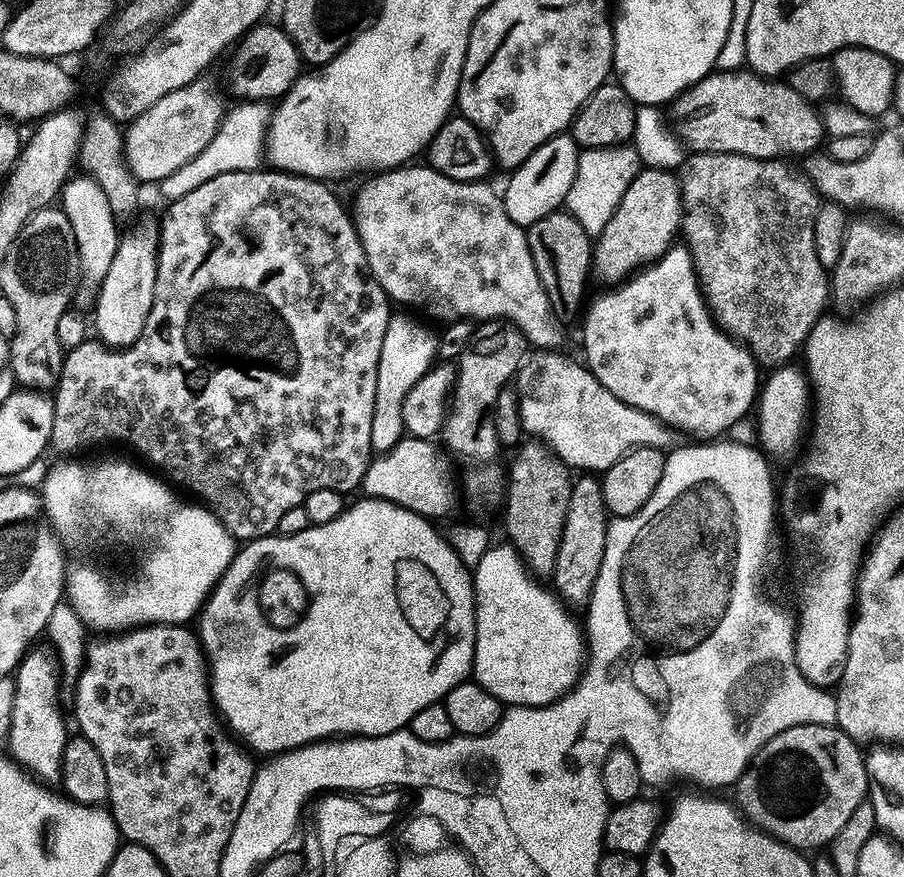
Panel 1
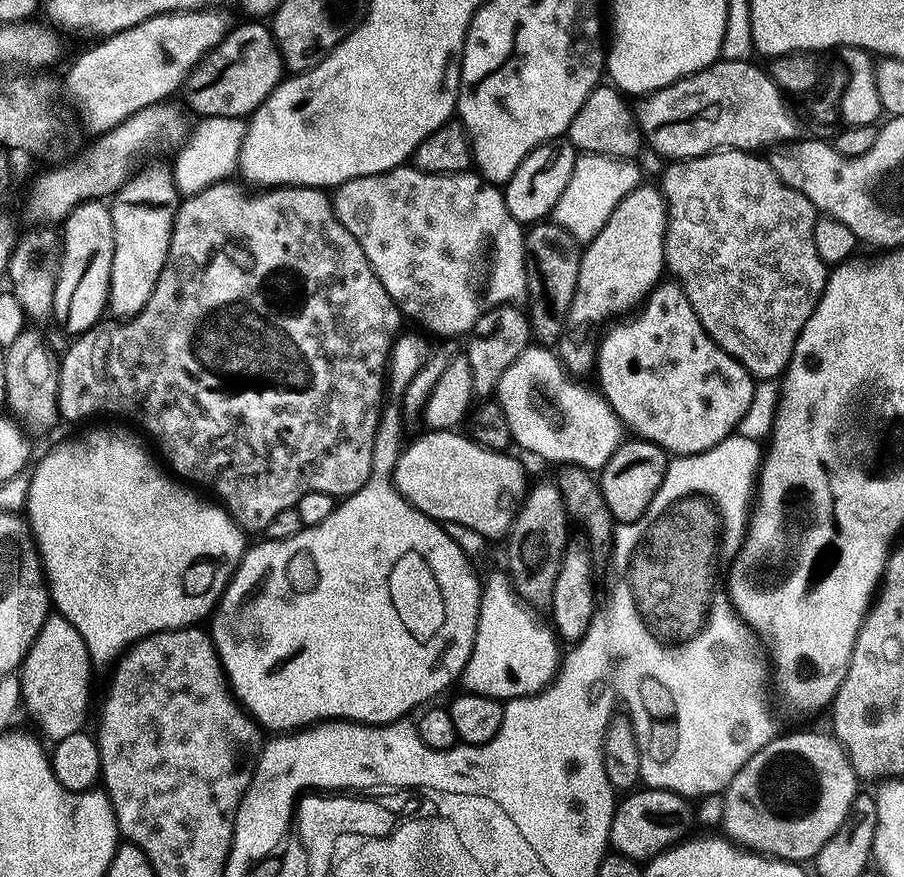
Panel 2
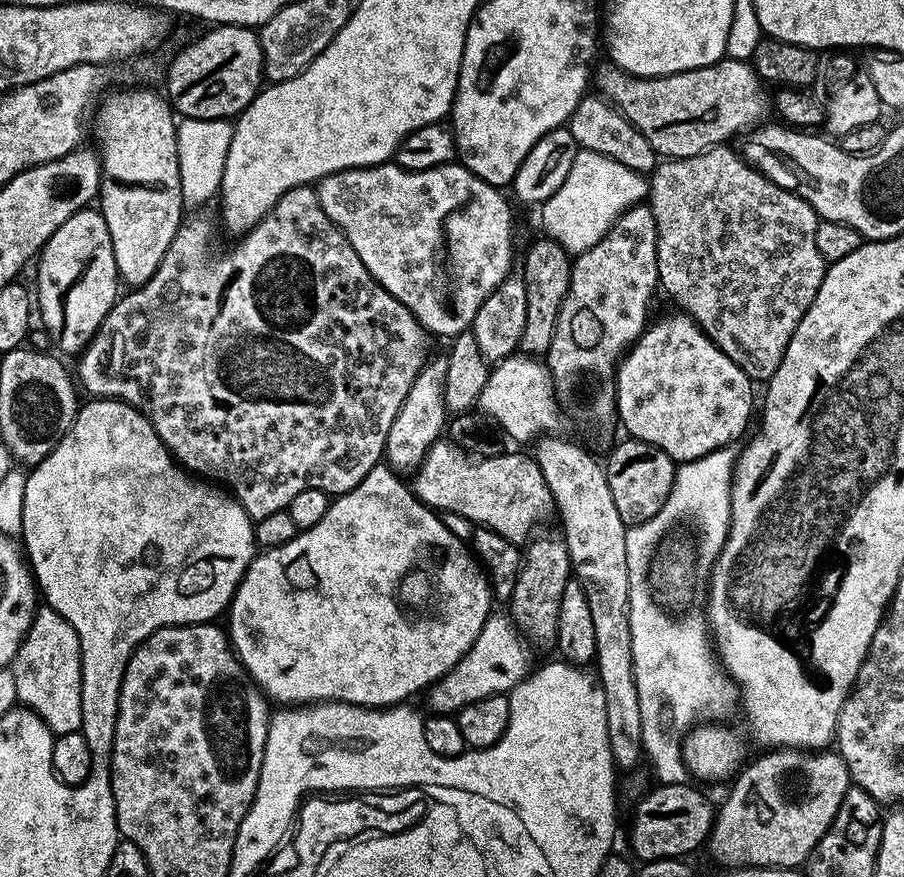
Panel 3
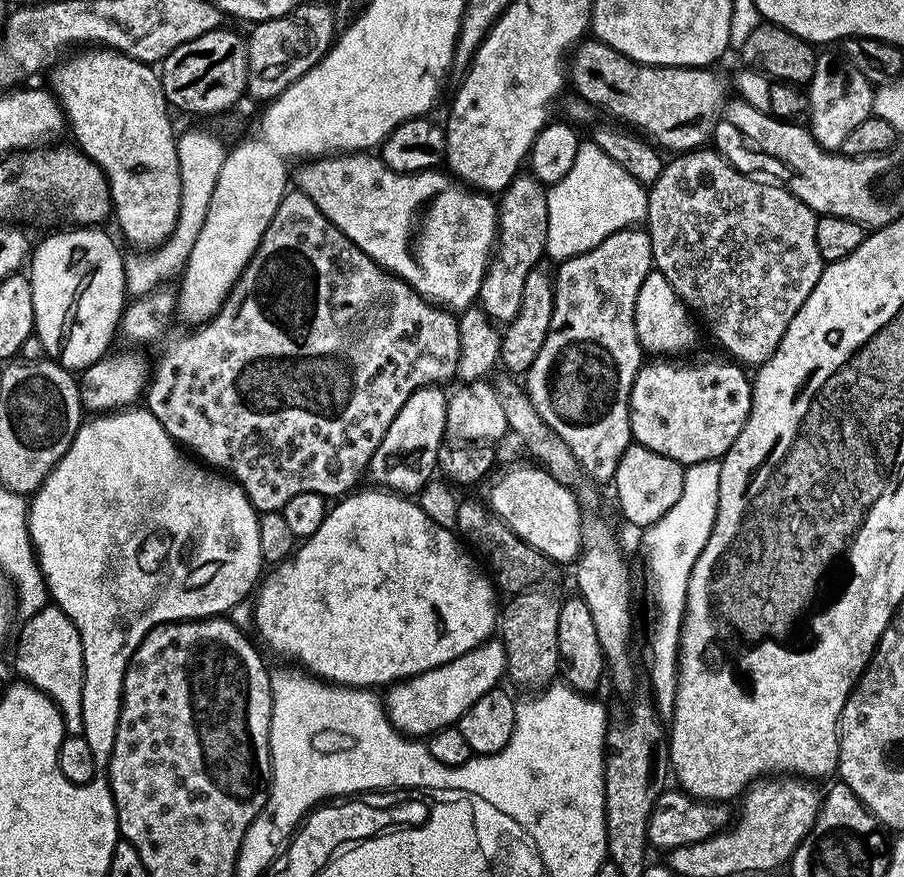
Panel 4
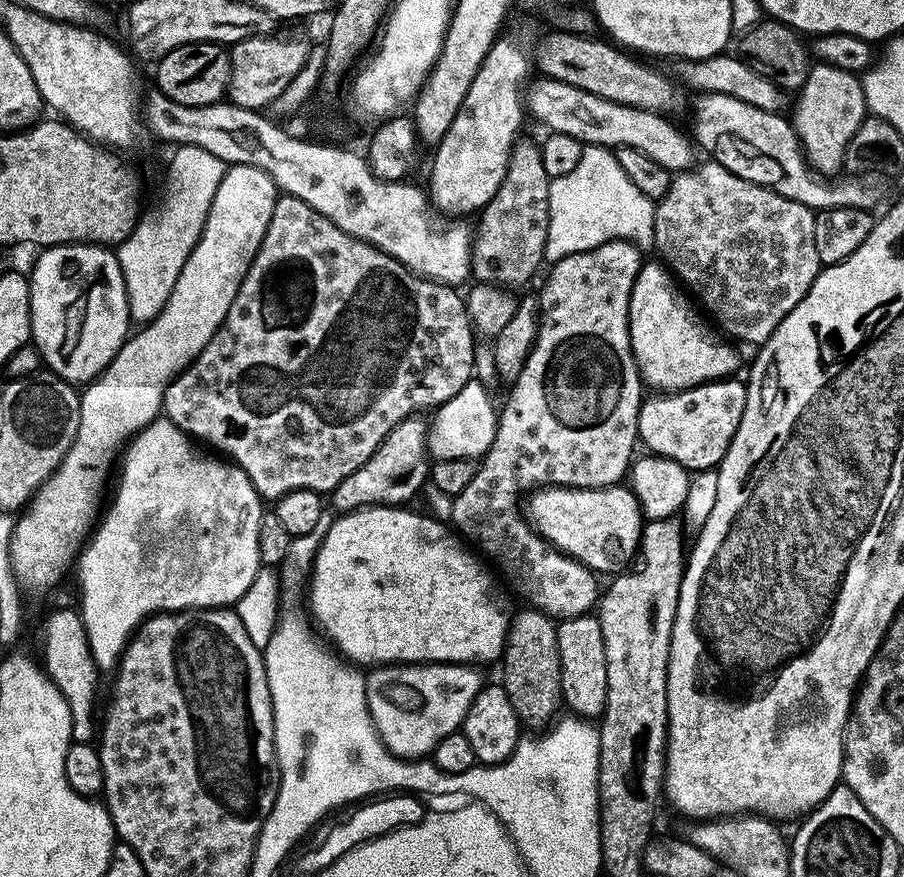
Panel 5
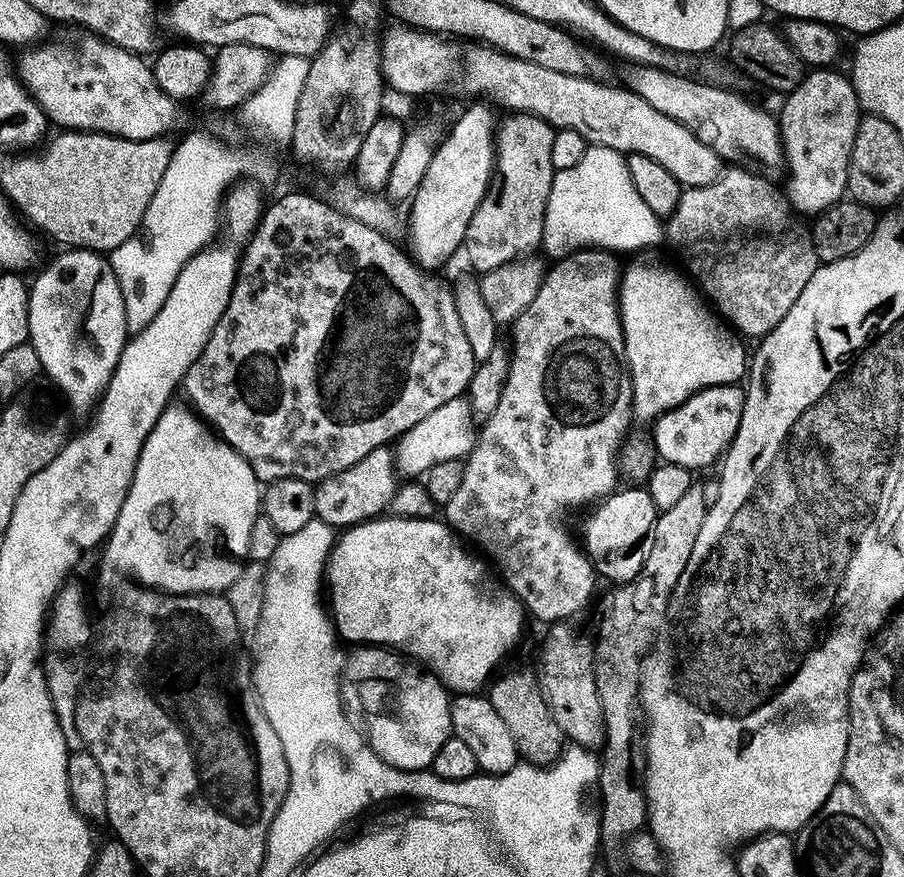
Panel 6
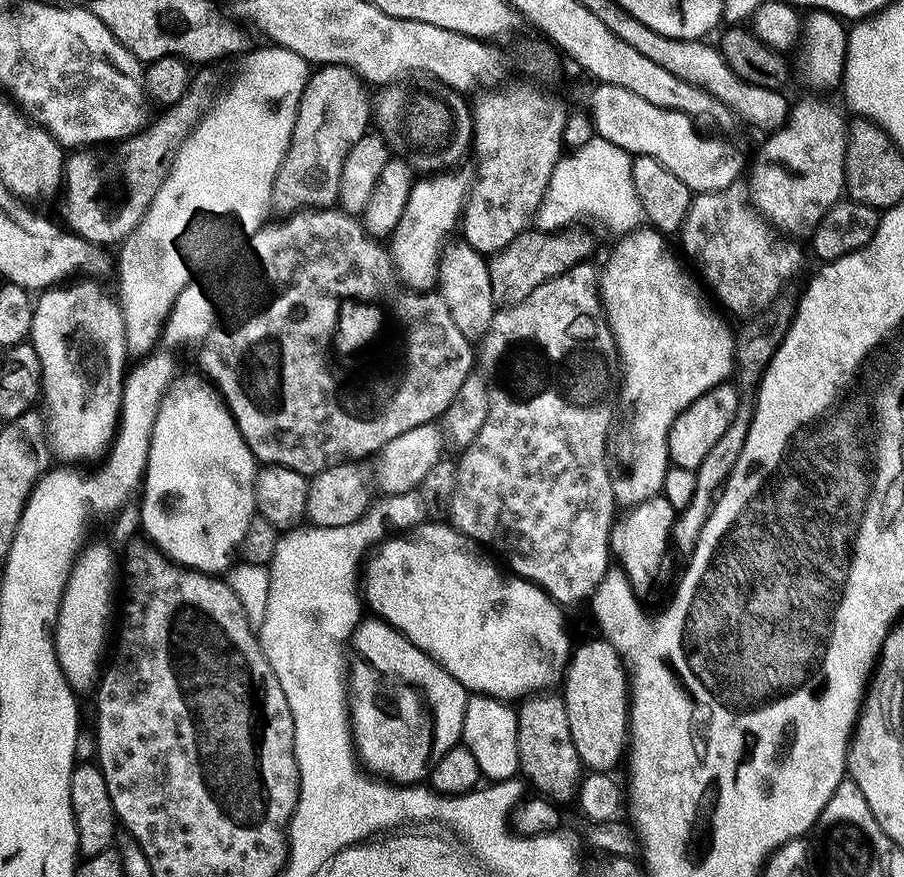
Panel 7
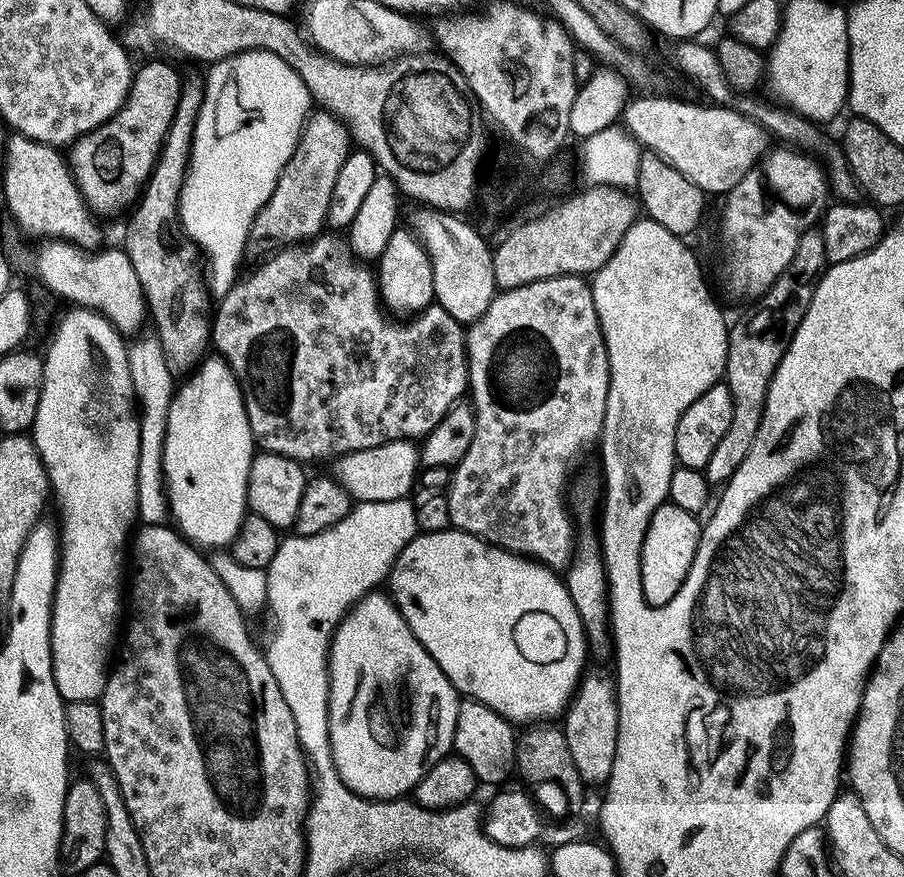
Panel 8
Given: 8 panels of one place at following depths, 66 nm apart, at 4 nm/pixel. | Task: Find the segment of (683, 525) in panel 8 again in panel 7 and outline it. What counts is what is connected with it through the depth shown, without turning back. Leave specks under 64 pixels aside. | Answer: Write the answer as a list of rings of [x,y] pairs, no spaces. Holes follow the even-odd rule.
[[[661,494],[651,496],[646,502],[629,507],[623,514],[624,517],[621,515],[613,523],[610,533],[610,552],[615,559],[616,556],[620,559],[620,564],[628,575],[627,583],[637,593],[643,594],[651,590],[652,583],[655,582],[656,575],[664,564],[664,555],[667,554],[668,544],[670,548],[670,541],[673,539],[672,528],[676,524],[678,512]]]

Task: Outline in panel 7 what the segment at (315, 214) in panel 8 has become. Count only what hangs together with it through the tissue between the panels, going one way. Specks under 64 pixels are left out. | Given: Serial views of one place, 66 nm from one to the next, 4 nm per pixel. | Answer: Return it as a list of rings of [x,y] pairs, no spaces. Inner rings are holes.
[[[325,64],[309,75],[294,118],[292,141],[274,182],[272,203],[277,213],[330,208],[337,203],[342,162],[346,162],[350,146],[369,131],[374,116],[367,90],[365,81],[341,64]]]

